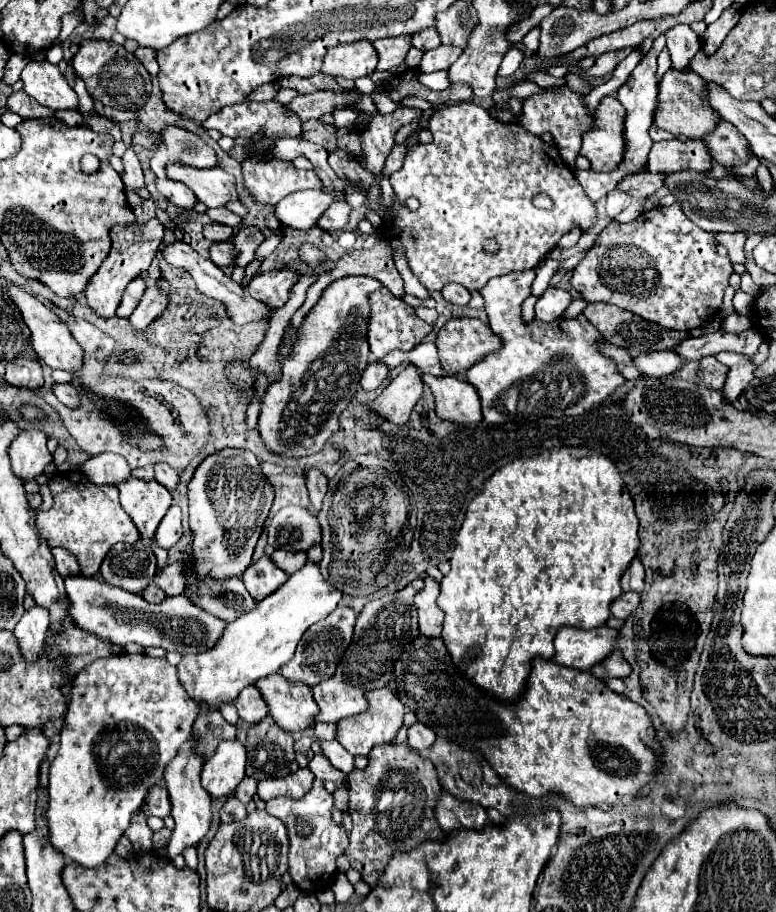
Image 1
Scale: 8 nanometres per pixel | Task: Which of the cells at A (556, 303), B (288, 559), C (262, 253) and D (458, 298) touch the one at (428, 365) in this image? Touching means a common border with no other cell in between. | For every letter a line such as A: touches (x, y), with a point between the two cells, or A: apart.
A: apart
B: apart
C: apart
D: apart

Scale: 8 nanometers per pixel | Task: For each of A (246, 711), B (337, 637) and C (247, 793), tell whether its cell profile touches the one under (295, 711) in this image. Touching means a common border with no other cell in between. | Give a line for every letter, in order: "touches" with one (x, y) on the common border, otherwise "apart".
A: touches (263, 698)
B: touches (293, 682)
C: apart

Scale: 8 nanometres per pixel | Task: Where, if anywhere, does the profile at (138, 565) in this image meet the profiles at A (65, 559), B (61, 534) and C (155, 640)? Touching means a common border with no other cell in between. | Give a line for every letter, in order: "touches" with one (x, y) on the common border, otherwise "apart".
A: apart
B: touches (111, 547)
C: touches (117, 586)

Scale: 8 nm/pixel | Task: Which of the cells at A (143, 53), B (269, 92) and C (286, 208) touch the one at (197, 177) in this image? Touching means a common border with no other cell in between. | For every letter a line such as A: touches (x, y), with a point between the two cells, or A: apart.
A: apart
B: apart
C: apart

